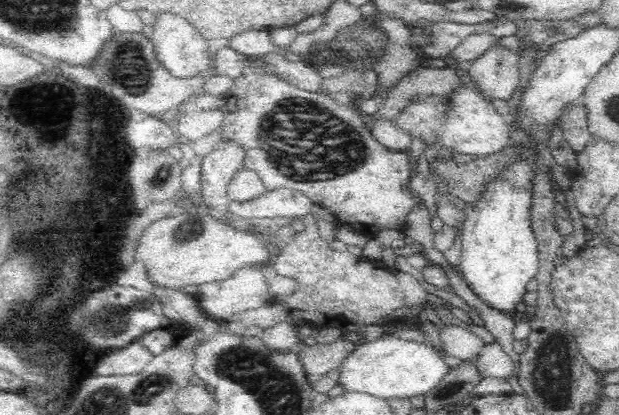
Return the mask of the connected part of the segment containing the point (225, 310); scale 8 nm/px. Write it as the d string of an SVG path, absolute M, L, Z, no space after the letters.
M265 266L265 268L261 269L245 267L237 271L231 278L199 282L199 284L193 284L190 289L199 295L202 307L207 310L209 314L215 314L216 318L231 319L235 312L259 308L273 299L267 290L265 281L263 281L263 276L265 276L269 270L272 270L269 266Z

